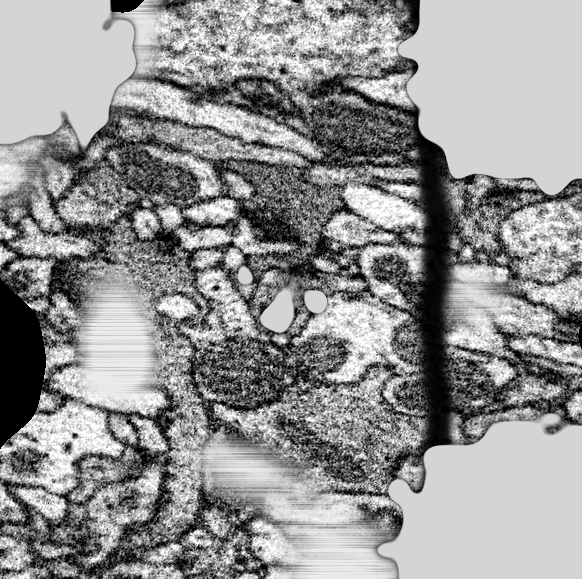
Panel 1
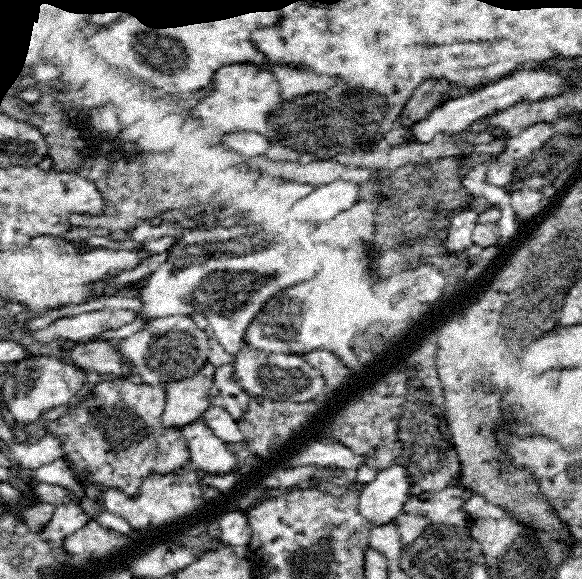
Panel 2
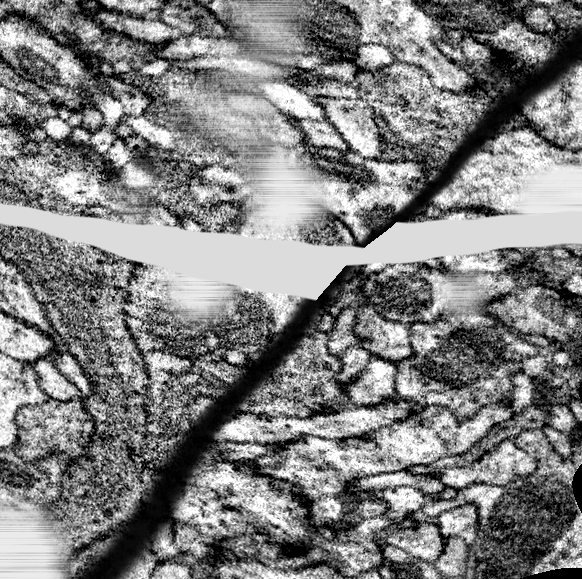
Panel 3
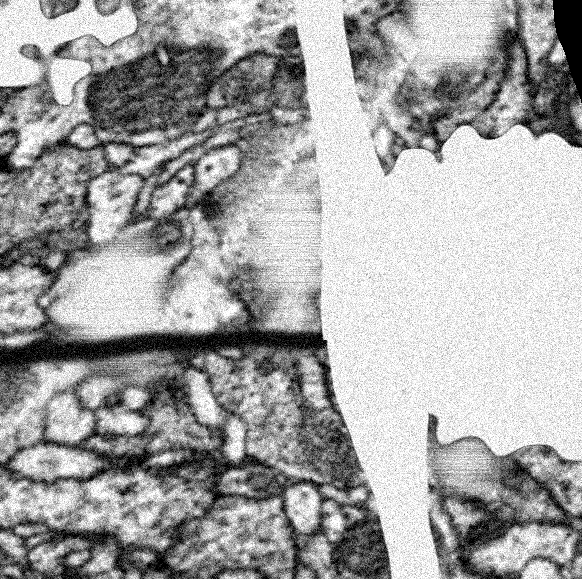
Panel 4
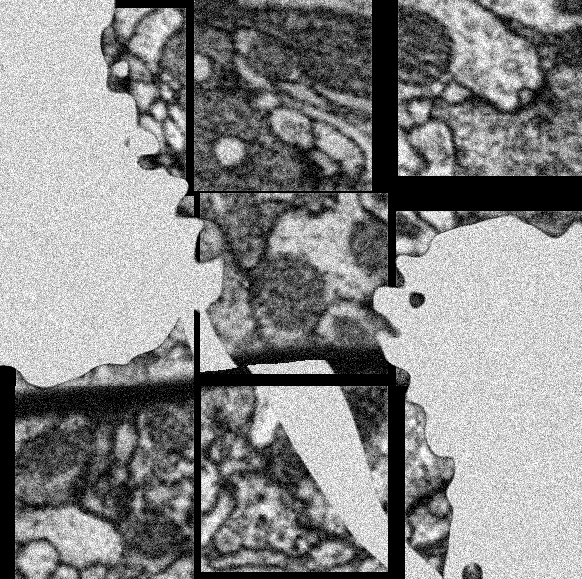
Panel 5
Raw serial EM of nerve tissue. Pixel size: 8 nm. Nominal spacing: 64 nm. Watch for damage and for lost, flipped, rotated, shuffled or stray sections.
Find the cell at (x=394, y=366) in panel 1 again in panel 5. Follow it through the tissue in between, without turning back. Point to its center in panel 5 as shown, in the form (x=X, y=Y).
(x=347, y=251)

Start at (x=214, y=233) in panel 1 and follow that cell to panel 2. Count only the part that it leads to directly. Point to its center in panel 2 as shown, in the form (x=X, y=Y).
(x=487, y=235)

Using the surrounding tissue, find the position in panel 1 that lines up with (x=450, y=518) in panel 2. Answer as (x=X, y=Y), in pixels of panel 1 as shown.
(x=206, y=567)

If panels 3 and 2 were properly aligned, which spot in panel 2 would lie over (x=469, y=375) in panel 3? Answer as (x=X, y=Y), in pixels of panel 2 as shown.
(x=116, y=444)

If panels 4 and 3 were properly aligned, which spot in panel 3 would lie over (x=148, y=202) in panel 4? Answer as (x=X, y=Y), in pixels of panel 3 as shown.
(x=323, y=127)

